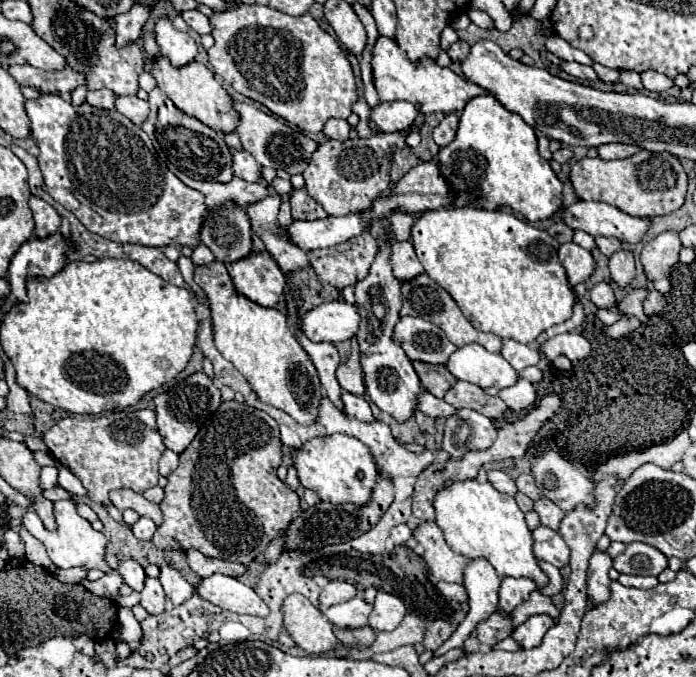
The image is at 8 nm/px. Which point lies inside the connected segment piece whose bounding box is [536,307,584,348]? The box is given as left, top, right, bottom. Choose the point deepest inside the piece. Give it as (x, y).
(577, 318)

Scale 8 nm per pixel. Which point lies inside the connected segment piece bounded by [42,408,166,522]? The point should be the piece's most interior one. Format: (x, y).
(121, 449)

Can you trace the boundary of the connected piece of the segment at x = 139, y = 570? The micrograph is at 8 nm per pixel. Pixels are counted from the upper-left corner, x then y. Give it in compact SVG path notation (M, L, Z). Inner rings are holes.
M122 558L122 560L118 562L118 572L120 572L124 584L128 584L132 590L138 590L138 592L140 592L140 590L144 588L144 578L146 578L146 574L144 574L144 568L142 568L136 560L132 560L132 558Z

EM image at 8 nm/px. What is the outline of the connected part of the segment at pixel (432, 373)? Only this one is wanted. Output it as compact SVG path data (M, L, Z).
M414 360L412 366L414 366L414 370L416 370L416 374L418 374L420 382L422 382L422 386L424 386L430 394L434 394L436 398L442 398L444 392L446 392L450 386L454 386L454 382L456 382L456 378L454 378L454 376L448 372L448 368L442 366L442 364L426 364L426 362Z

